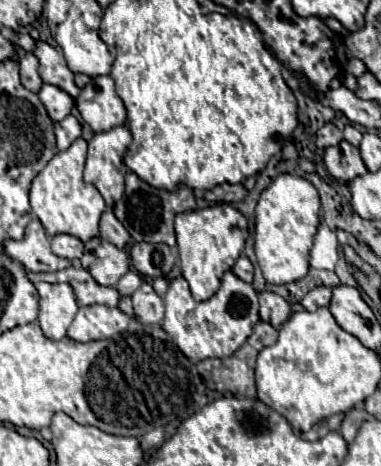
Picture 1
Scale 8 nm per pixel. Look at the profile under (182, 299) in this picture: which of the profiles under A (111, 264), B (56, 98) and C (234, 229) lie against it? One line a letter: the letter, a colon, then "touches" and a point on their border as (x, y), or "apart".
A: apart
B: apart
C: touches (211, 295)

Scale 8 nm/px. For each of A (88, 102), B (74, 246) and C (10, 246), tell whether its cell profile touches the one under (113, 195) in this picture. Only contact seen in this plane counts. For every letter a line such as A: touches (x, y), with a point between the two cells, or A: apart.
A: touches (110, 128)
B: apart
C: apart

